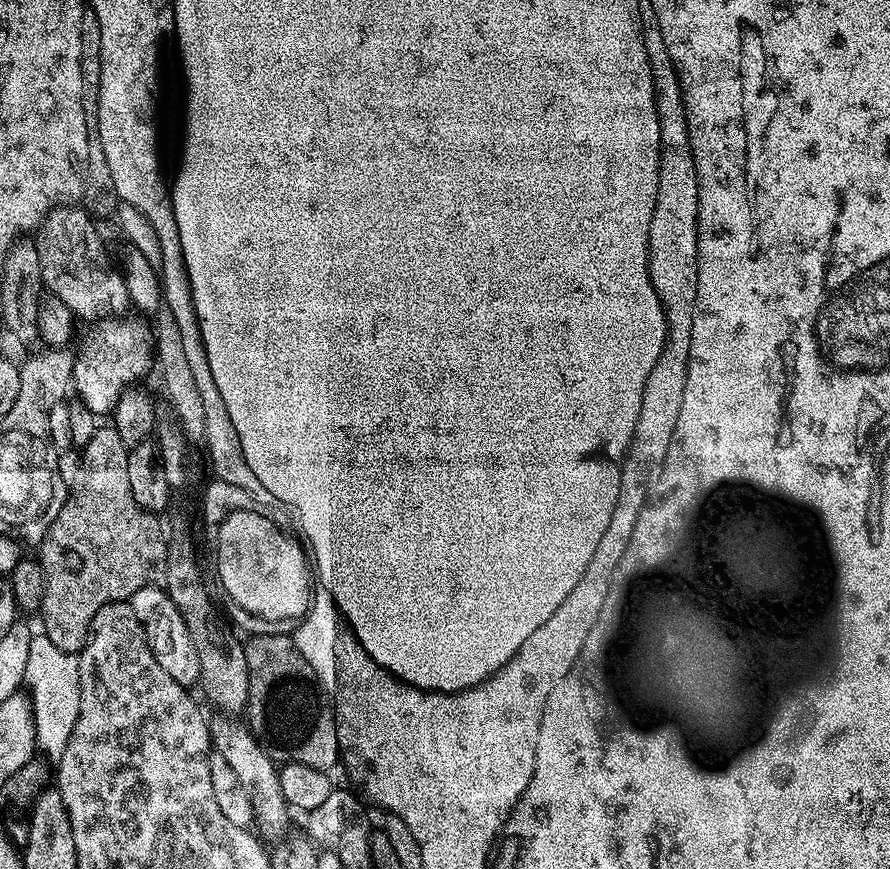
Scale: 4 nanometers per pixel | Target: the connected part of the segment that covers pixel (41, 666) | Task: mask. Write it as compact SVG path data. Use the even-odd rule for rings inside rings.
M43 632L33 635L30 644L30 653L24 671L24 684L29 688L28 698L33 715L33 724L36 730L36 744L39 751L45 752L58 758L64 752L66 742L73 733L74 722L77 721L78 710L80 709L80 661L79 657L72 652L59 650L58 646L51 642L50 638Z

